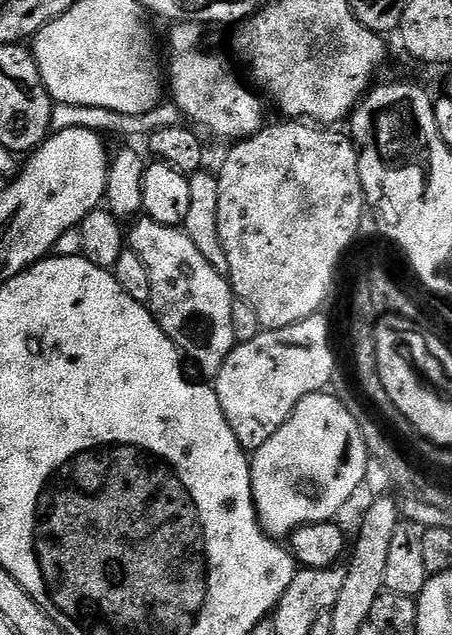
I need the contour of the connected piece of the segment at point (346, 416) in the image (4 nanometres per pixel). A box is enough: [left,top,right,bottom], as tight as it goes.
[251,393,369,540]

